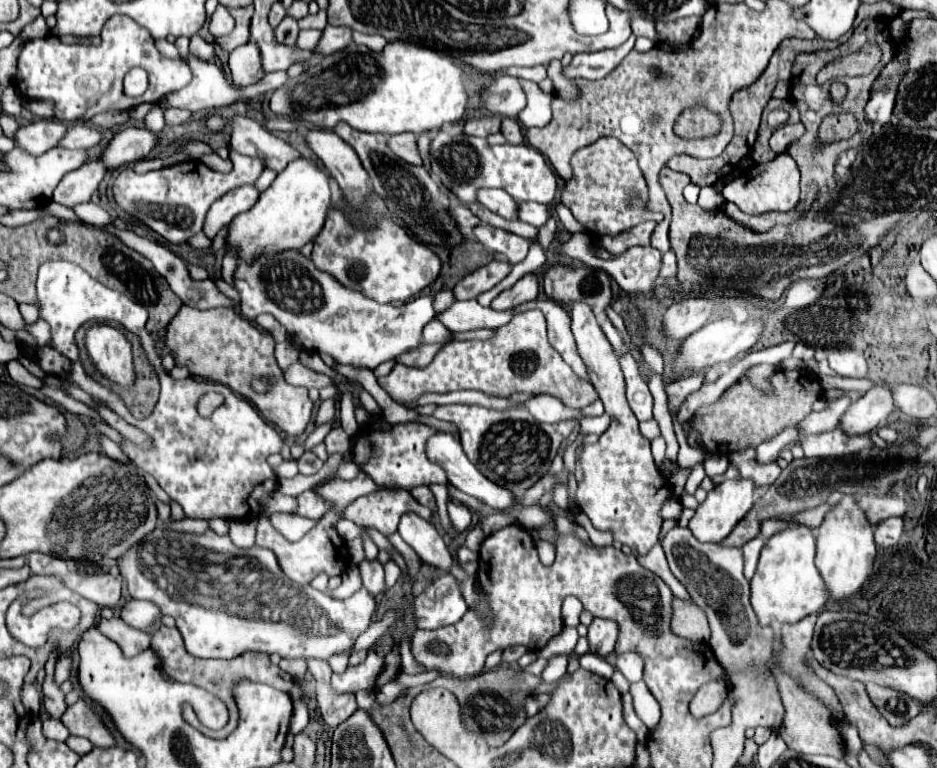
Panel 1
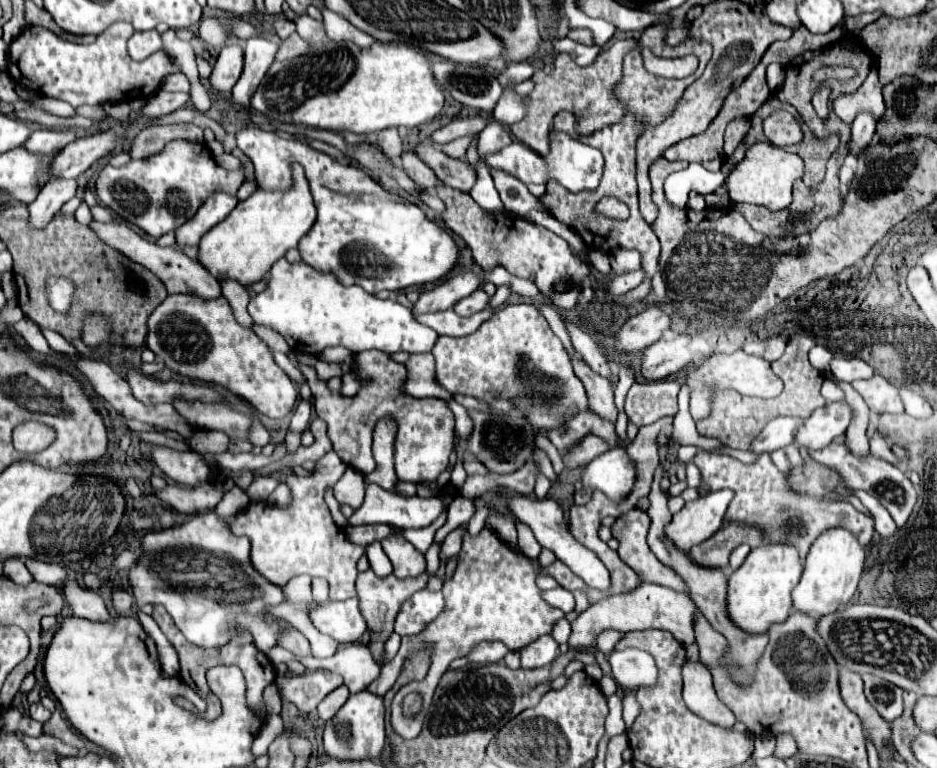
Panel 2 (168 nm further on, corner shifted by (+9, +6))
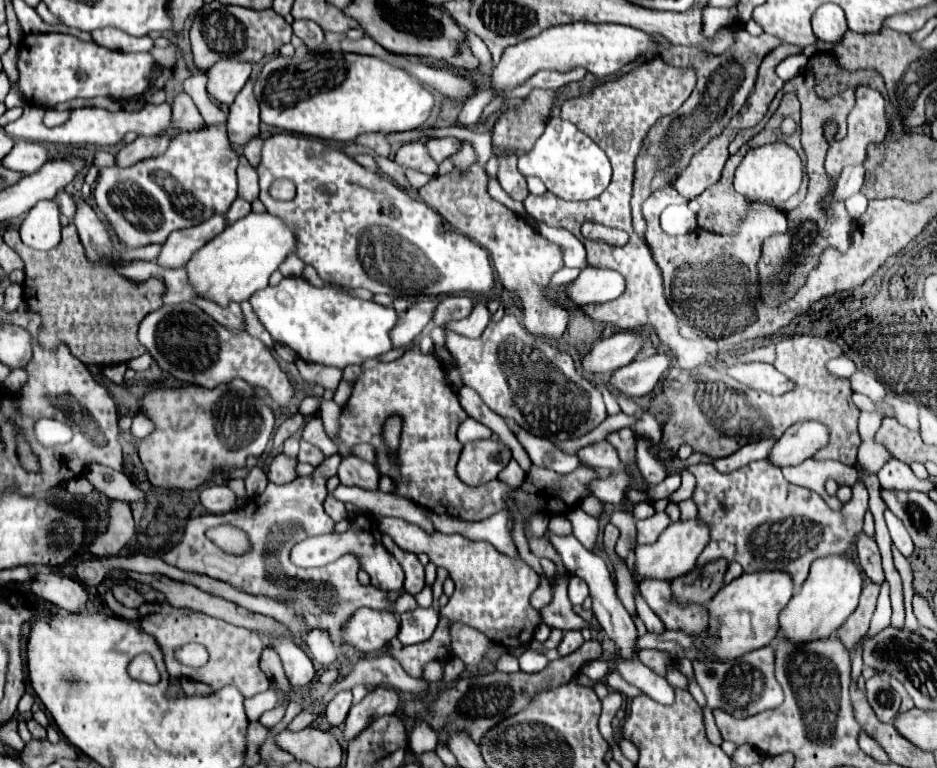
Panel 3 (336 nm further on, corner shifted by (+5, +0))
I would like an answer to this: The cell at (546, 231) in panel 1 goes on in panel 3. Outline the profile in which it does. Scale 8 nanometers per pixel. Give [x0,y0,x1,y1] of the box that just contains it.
[446,304,490,338]

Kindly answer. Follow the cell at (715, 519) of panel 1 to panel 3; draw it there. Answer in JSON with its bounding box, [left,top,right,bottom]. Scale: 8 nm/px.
[636,518,710,580]

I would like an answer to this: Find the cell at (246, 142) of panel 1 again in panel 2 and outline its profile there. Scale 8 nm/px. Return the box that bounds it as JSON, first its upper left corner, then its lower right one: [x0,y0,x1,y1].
[236,128,460,294]

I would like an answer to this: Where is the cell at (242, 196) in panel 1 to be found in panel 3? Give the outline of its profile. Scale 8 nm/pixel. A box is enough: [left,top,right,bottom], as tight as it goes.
[158,214,226,268]

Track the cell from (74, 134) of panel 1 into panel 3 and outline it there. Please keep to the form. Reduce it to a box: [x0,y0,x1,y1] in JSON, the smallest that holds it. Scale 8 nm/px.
[4,140,50,172]

